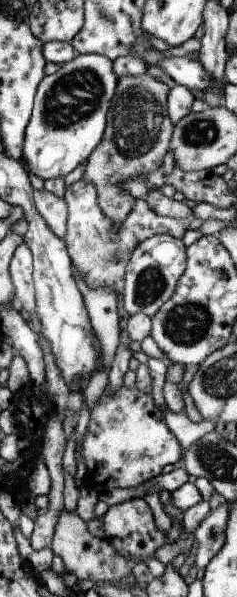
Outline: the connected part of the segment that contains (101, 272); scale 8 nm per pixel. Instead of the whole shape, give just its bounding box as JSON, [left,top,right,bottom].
[63,177,191,294]

